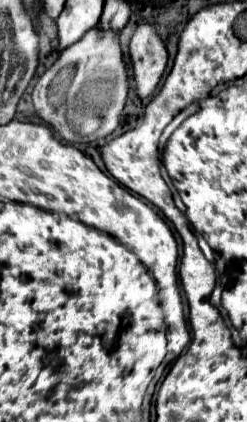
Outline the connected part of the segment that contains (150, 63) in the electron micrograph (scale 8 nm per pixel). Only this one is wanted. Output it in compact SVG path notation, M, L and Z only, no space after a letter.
M139 24L129 42L129 58L137 96L139 98L151 96L167 64L165 44L161 42L153 26Z

